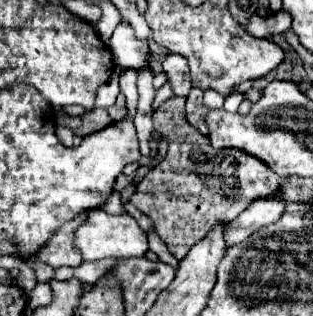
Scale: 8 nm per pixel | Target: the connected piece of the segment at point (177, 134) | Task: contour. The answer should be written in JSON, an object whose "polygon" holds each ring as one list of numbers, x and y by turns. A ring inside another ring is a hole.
{"polygon":[[153,118,153,124,159,136,167,136,169,150,141,180,129,202,151,218,155,232,177,260,183,260,189,248,203,240,217,222,237,218,253,200,279,194,283,180,259,158,241,150,213,150,209,140,185,118]]}

